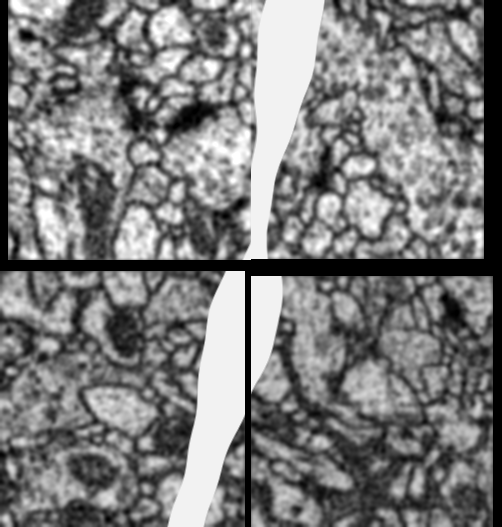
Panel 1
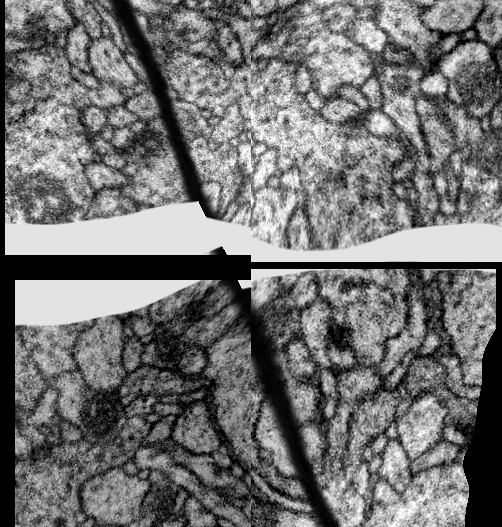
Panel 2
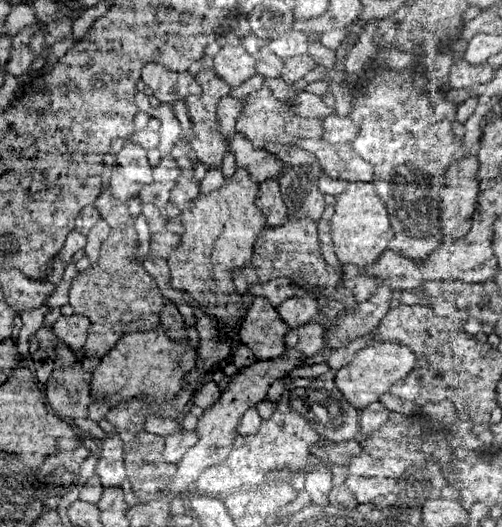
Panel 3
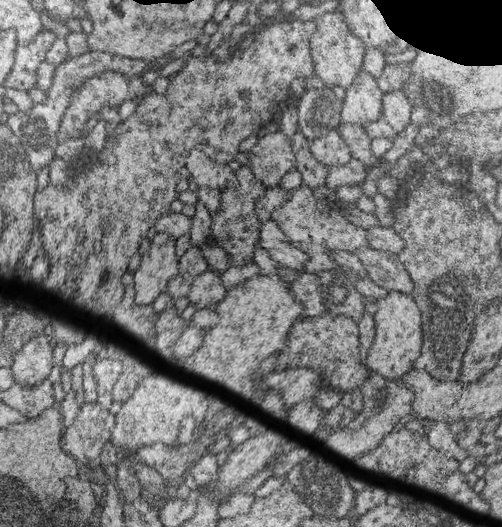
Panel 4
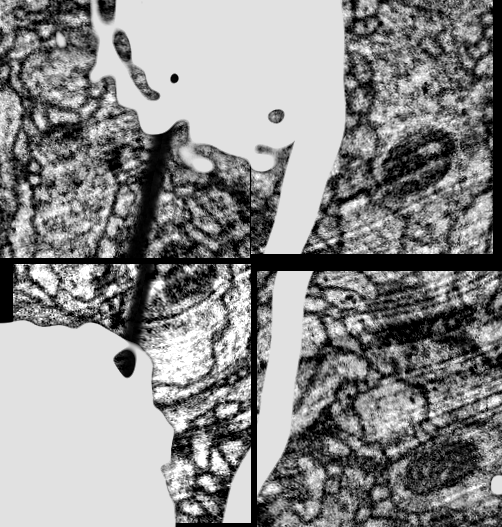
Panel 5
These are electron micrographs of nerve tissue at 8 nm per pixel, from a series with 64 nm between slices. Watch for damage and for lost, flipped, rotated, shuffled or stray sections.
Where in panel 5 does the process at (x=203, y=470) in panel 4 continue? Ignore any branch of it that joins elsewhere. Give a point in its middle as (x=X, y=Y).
(x=226, y=410)

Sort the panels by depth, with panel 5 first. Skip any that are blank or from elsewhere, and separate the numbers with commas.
5, 2, 1, 4, 3

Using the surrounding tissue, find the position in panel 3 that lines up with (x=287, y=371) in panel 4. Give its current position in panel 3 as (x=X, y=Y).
(x=266, y=283)

